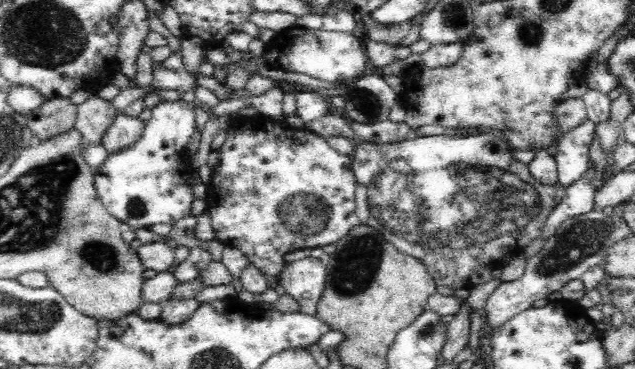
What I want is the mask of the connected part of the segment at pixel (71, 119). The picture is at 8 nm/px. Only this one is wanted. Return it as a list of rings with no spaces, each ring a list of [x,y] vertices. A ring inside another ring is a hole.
[[[50,98],[26,116],[28,127],[39,140],[53,138],[74,128],[77,105],[69,98]]]

